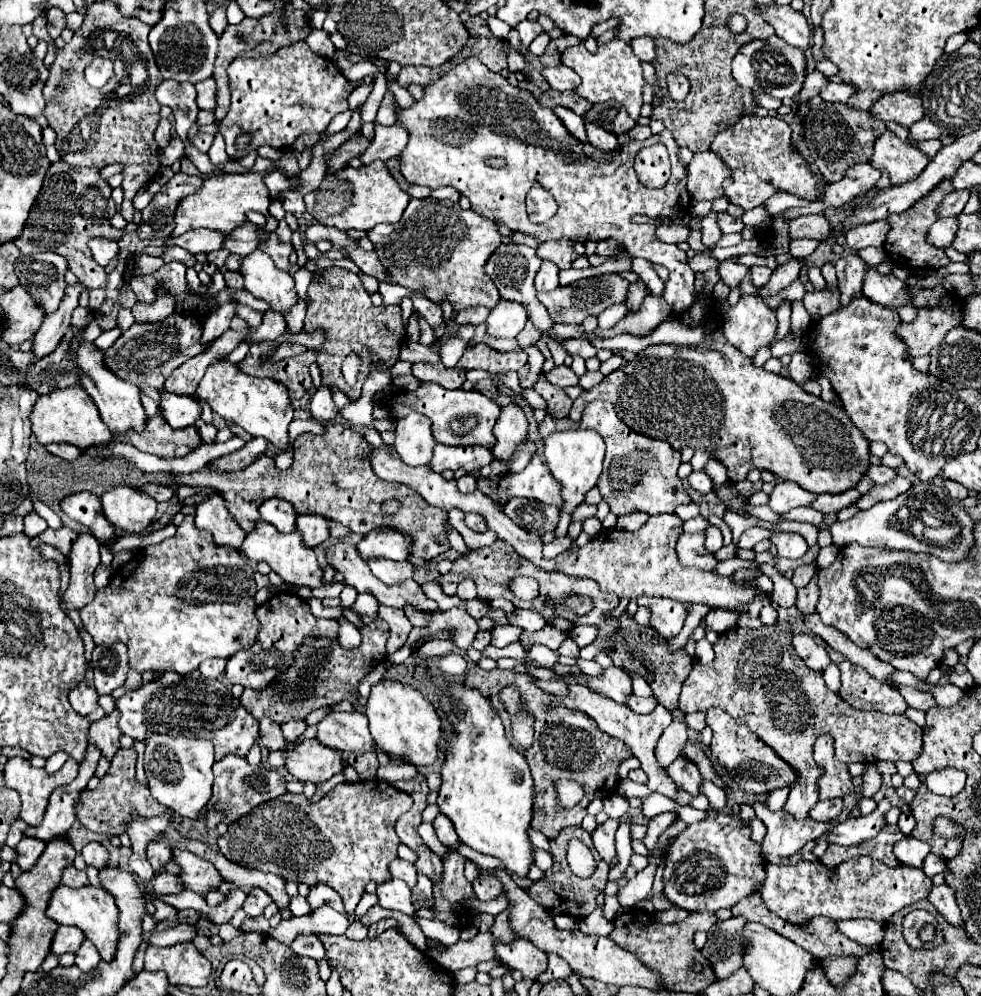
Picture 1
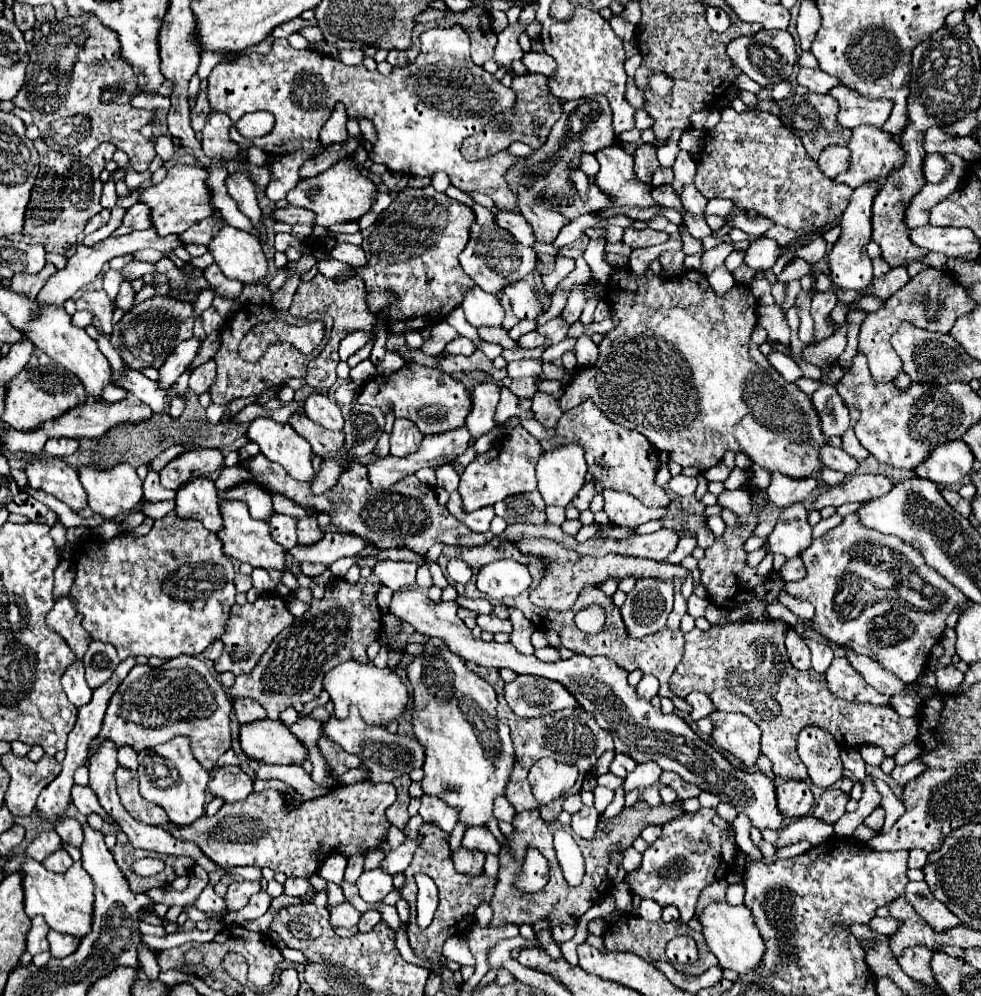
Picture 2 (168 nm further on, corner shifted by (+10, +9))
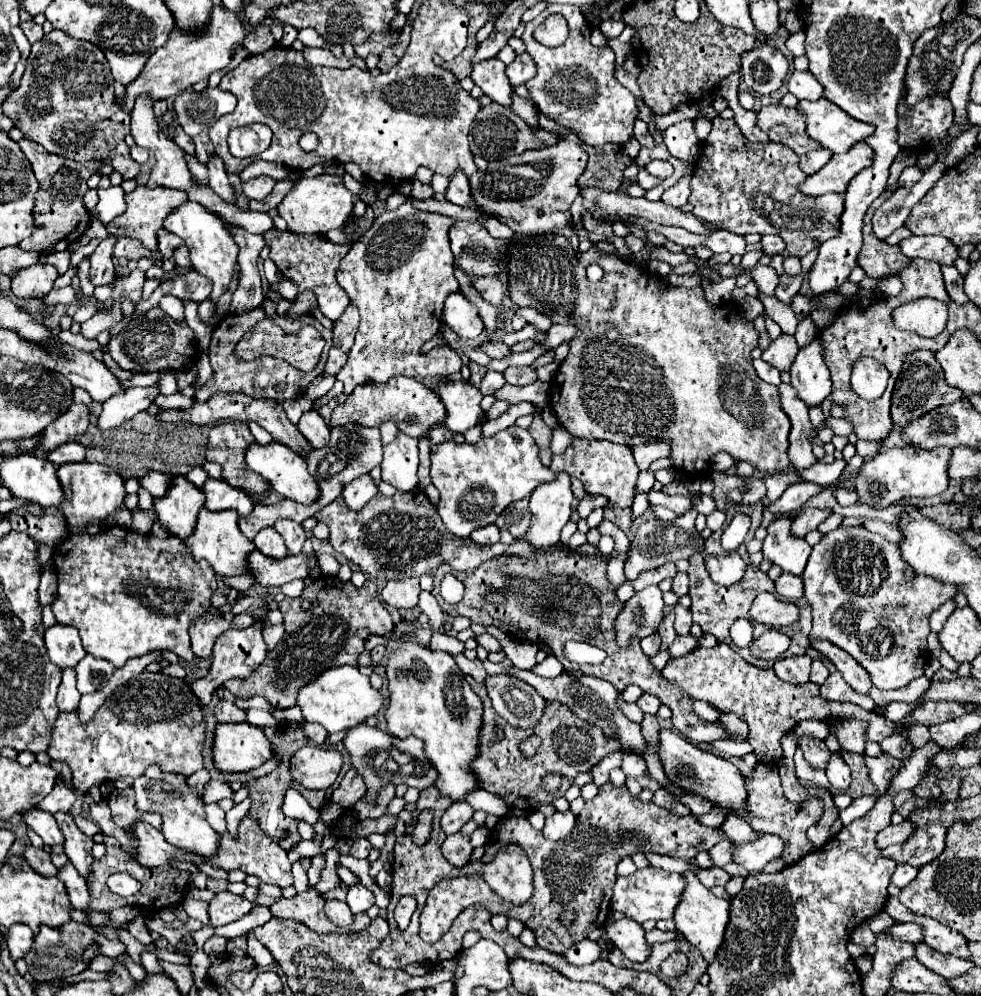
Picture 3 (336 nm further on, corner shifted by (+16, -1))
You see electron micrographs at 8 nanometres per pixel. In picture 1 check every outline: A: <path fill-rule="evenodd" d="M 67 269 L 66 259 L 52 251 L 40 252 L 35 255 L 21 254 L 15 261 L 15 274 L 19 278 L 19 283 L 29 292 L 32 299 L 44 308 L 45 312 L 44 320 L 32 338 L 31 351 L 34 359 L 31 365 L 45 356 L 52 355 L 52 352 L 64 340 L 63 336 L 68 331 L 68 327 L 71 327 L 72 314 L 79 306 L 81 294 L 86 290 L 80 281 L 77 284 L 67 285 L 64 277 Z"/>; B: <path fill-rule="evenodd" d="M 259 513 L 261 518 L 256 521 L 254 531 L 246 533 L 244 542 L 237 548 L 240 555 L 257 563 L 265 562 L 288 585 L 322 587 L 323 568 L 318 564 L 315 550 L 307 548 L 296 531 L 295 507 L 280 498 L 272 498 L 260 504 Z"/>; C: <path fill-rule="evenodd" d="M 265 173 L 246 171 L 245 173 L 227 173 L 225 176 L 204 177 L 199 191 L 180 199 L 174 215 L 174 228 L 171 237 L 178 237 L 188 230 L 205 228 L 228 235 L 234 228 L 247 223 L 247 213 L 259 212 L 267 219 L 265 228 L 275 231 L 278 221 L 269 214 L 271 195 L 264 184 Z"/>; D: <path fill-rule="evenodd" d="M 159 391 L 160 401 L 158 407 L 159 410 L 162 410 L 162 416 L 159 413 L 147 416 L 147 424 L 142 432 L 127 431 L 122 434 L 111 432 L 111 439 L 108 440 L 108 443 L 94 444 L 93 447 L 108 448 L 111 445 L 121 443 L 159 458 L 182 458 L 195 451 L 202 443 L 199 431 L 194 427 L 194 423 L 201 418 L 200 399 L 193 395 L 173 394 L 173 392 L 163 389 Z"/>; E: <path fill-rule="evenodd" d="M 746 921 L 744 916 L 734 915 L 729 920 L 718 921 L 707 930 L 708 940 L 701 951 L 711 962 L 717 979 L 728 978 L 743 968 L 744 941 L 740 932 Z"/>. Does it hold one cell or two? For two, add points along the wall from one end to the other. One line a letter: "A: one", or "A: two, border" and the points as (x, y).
A: two, border (66, 284), (57, 308), (45, 314)
B: two, border (261, 518), (279, 531), (295, 531)
C: one
D: two, border (162, 415), (175, 428), (193, 425)
E: one

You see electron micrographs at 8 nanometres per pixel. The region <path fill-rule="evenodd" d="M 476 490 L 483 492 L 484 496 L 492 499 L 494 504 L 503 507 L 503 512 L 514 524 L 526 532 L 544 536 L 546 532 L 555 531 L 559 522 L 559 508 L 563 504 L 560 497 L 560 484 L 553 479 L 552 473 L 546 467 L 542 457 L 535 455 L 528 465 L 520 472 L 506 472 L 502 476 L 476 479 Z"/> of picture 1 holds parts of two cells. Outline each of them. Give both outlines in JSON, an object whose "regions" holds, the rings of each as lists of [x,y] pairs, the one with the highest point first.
{"regions":[[[[535,455],[520,472],[506,472],[502,476],[476,479],[476,490],[503,507],[512,498],[539,500],[544,504],[561,507],[560,484],[553,479],[542,457]]],[[[512,498],[503,506],[503,512],[524,531],[541,537],[546,532],[555,531],[560,510],[539,500]]]]}

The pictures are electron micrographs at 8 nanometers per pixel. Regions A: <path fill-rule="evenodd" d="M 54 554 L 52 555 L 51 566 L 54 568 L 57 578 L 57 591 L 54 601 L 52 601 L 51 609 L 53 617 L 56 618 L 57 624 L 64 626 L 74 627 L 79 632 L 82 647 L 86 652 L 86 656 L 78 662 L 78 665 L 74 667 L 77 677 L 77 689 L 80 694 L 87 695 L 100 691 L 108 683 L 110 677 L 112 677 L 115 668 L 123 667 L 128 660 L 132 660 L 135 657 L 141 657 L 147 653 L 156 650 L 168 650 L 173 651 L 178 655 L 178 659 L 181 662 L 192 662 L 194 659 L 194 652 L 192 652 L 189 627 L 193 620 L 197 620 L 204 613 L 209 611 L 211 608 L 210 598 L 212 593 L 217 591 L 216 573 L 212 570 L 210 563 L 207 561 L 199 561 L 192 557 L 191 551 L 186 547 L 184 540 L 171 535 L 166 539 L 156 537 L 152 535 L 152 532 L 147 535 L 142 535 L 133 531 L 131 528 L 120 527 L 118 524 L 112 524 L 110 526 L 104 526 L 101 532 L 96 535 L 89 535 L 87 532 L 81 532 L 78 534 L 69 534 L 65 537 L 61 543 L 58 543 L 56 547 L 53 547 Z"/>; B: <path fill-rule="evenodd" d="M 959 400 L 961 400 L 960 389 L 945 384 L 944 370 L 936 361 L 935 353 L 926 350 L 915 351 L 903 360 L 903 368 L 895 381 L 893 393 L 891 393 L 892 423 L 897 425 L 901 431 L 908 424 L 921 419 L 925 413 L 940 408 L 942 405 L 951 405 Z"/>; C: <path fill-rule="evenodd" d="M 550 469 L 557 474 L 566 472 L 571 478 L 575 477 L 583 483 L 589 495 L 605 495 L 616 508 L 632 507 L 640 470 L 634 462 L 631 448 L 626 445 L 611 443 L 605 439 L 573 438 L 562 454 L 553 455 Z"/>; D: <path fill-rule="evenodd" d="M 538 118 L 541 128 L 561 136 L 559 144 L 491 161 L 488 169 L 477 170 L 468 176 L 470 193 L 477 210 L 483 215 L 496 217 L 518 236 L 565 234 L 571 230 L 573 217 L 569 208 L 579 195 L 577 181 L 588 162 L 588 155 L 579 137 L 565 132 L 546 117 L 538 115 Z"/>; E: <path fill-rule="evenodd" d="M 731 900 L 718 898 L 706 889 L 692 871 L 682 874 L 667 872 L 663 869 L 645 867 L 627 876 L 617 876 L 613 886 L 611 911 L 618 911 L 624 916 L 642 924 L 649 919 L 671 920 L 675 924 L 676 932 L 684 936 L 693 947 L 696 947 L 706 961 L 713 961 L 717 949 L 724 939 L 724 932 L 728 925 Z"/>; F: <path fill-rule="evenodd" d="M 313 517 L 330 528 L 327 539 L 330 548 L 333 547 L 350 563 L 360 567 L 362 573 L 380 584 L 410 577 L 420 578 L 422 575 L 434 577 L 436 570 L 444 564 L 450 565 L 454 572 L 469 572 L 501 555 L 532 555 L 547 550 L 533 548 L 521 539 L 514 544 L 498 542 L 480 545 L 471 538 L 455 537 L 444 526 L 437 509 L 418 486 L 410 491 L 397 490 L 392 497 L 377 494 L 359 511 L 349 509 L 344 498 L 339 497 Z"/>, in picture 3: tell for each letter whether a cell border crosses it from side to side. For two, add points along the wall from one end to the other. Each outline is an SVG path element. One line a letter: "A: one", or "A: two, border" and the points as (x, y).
A: two, border (86, 654), (89, 653), (98, 658), (103, 658), (114, 668)
B: one
C: one
D: one
E: two, border (682, 874), (684, 886), (680, 893), (679, 901), (673, 909), (671, 920)
F: one

